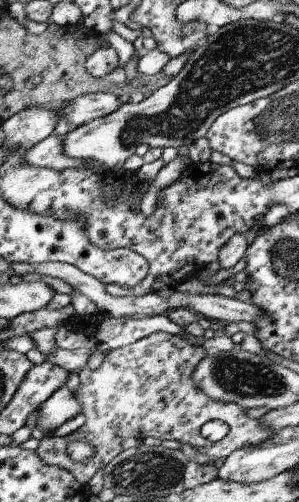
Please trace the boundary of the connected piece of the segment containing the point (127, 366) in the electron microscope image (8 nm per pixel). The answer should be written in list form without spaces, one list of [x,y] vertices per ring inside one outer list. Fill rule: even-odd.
[[[164,331],[151,332],[148,336],[130,343],[129,345],[118,347],[106,352],[106,356],[96,370],[90,370],[84,367],[77,372],[80,386],[73,395],[80,401],[81,413],[86,420],[82,426],[75,431],[63,437],[49,437],[39,440],[38,447],[34,450],[37,457],[46,464],[56,464],[64,468],[66,462],[58,462],[58,448],[64,448],[72,441],[84,441],[93,446],[95,450],[92,453],[92,466],[88,464],[86,468],[72,468],[70,472],[74,478],[86,486],[86,482],[92,478],[92,475],[98,468],[108,464],[114,456],[123,449],[120,443],[124,438],[143,439],[146,436],[160,438],[160,440],[176,440],[176,442],[190,444],[198,452],[206,454],[210,459],[226,458],[233,450],[243,446],[260,444],[262,441],[269,439],[272,434],[261,426],[261,418],[250,419],[242,412],[242,407],[234,403],[223,403],[213,401],[208,398],[202,391],[199,391],[191,379],[192,371],[196,363],[203,359],[209,351],[202,347],[192,346],[178,335],[171,335]],[[208,420],[222,420],[228,425],[227,434],[218,441],[211,442],[200,435],[200,426]]]

